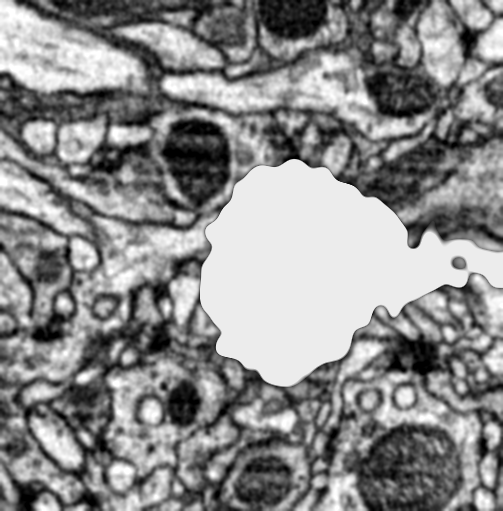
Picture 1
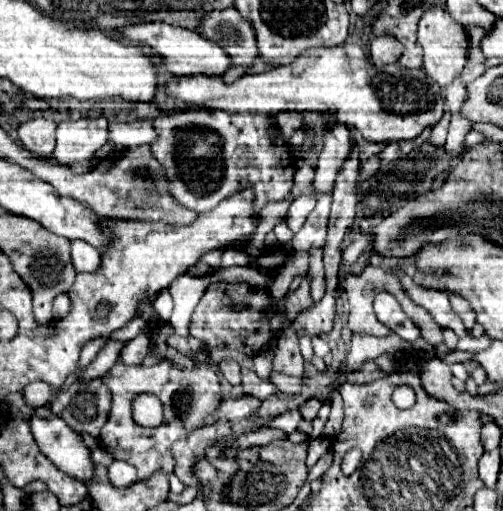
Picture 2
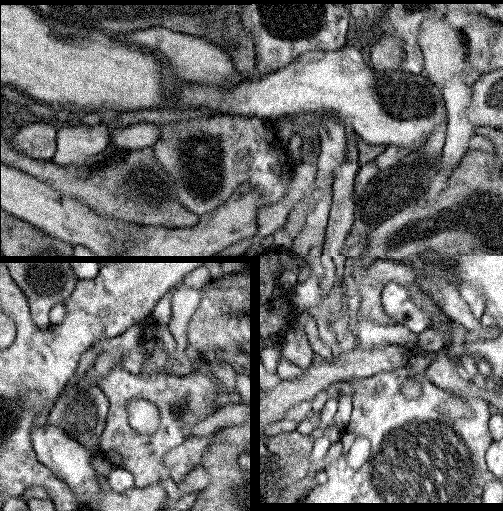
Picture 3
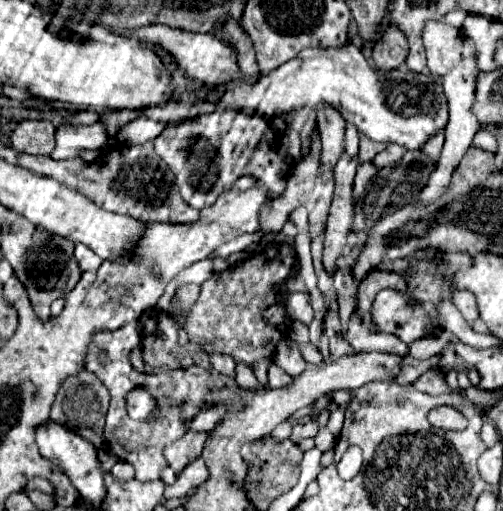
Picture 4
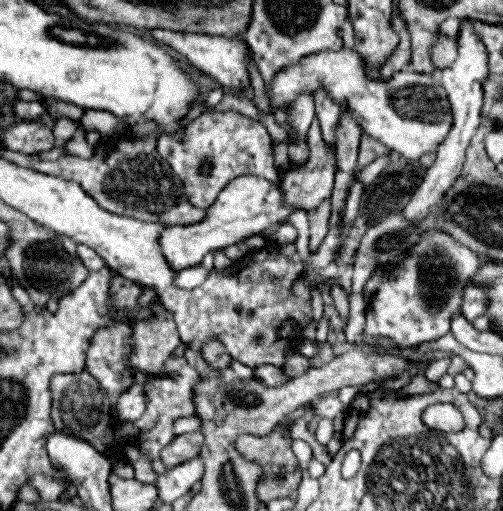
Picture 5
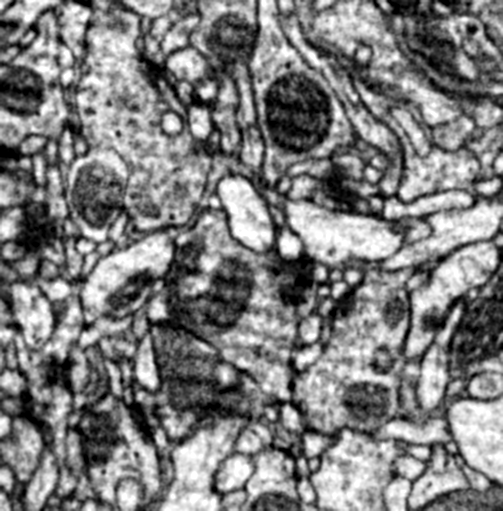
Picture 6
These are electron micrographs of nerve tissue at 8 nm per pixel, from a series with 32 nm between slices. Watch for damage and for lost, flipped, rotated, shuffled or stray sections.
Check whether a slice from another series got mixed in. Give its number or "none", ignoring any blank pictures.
6

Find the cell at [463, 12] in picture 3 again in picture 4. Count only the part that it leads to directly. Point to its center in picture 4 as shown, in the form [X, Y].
[458, 17]

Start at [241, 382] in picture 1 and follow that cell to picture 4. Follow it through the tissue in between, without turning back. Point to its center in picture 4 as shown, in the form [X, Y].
[223, 364]

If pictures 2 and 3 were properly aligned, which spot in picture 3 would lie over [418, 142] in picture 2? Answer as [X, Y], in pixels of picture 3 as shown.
[417, 145]

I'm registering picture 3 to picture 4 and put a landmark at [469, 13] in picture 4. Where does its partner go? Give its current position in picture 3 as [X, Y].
[468, 16]

